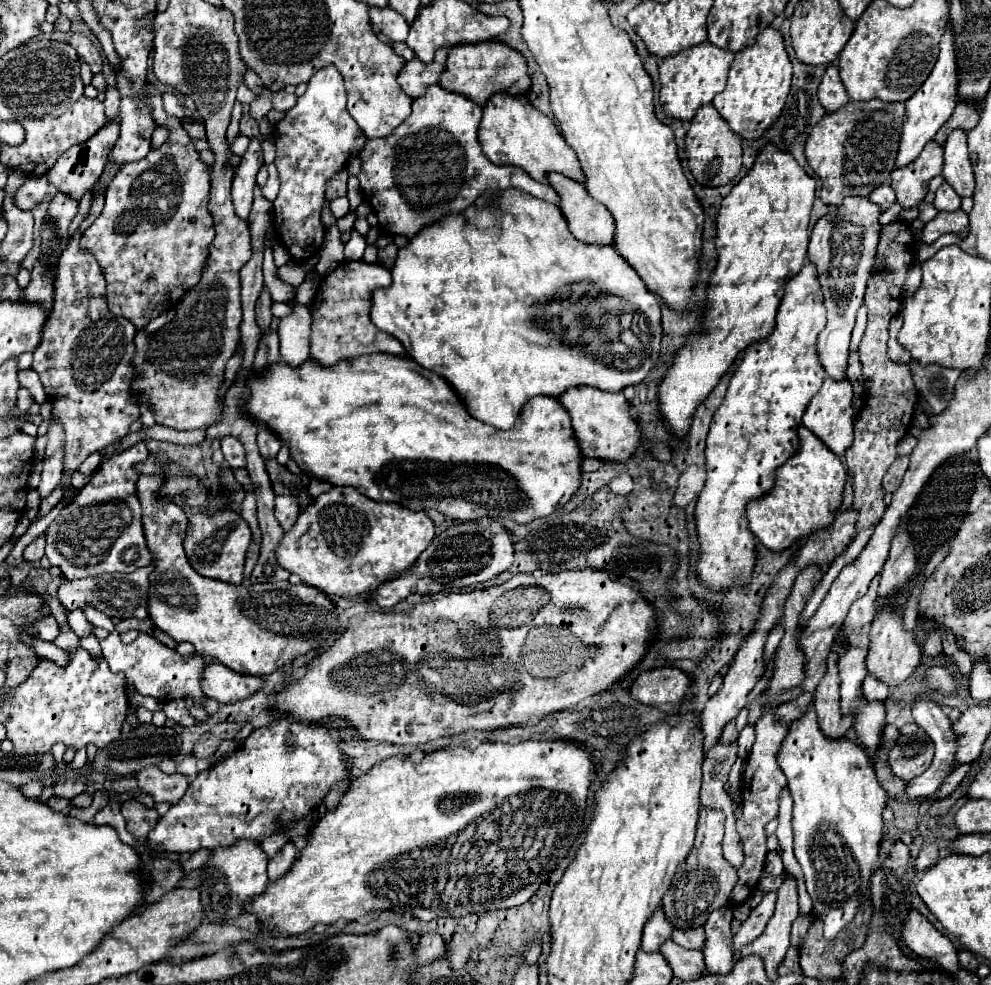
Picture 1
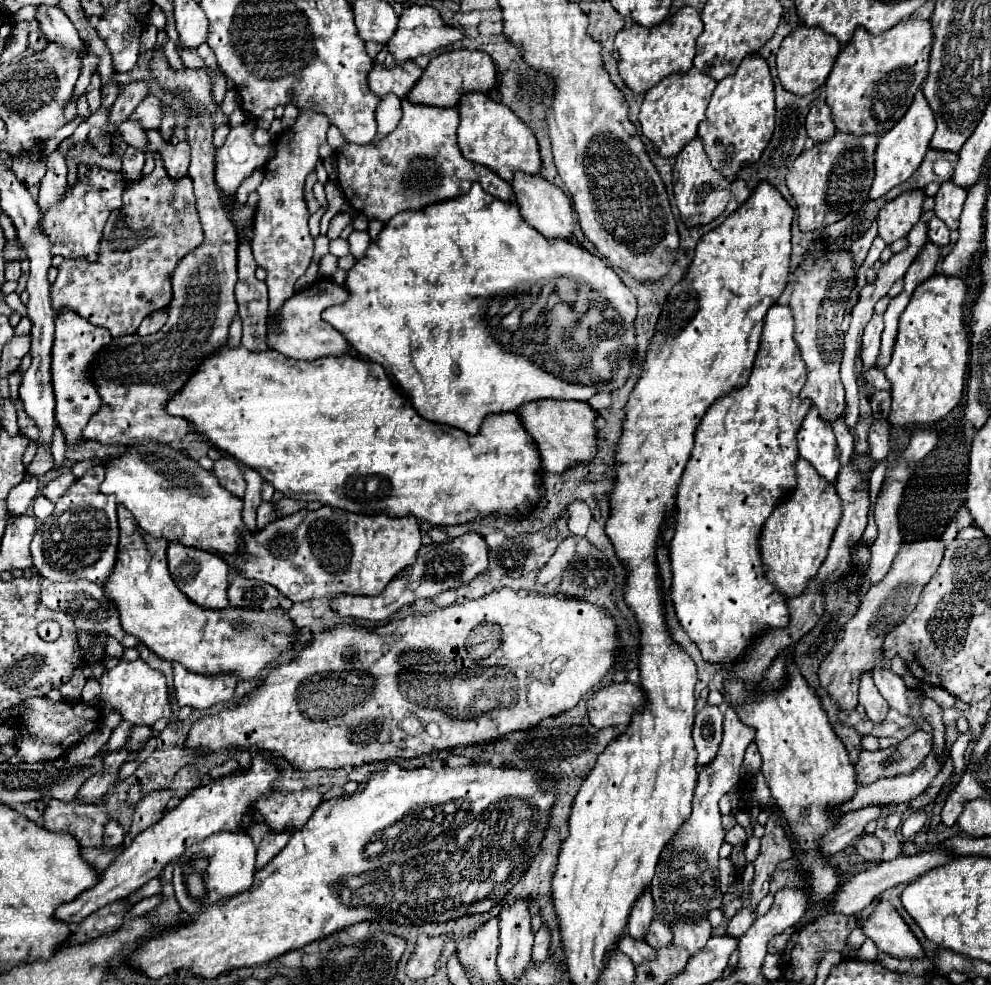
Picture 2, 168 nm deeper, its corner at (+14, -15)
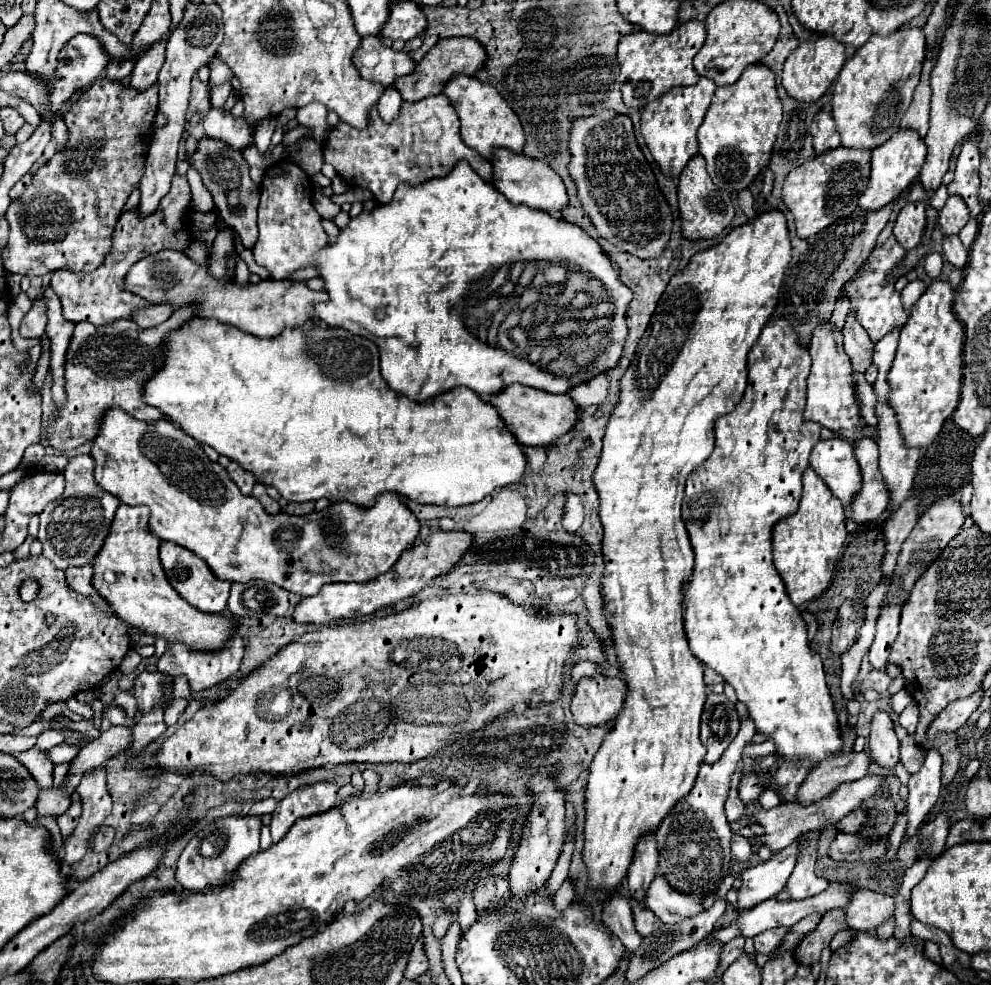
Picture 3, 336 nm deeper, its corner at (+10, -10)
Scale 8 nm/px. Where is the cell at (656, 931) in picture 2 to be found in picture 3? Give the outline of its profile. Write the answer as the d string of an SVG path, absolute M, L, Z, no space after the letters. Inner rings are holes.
M634 905L634 925L636 925L636 931L642 935L642 937L648 937L656 931L656 917L650 909L646 907L640 907L640 905Z

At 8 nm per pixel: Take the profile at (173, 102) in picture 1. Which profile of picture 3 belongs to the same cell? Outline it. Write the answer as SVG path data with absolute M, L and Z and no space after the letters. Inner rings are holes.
M98 79L92 83L78 103L64 115L68 125L68 143L32 177L32 185L20 199L10 203L6 221L10 223L10 239L2 251L4 269L20 275L44 275L56 269L94 271L102 265L112 247L114 227L122 215L130 191L144 173L144 157L132 157L132 143L150 143L152 121L158 111L158 87L134 91L126 83Z

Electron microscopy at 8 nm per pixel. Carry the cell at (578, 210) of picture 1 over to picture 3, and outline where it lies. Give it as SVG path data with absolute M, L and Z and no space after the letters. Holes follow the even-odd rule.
M496 149L492 155L492 167L494 167L494 187L512 203L526 205L530 209L546 211L550 215L558 215L568 207L568 195L566 187L560 179L560 175L548 167L546 163L538 159L530 159L524 153L514 153L506 149Z

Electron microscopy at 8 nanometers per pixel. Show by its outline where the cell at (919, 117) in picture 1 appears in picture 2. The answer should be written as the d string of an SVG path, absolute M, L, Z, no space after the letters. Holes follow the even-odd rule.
M918 92L906 116L902 116L902 120L890 132L886 132L886 136L878 140L874 154L874 184L868 192L868 200L882 198L888 190L906 182L918 170L928 152L932 134L934 134L934 116L930 112L930 106L926 104L926 98L922 96L922 92Z

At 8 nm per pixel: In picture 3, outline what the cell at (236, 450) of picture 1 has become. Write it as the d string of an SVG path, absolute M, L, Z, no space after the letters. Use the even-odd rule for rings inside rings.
M230 461L230 465L228 465L226 469L228 469L230 479L238 485L238 489L240 489L244 495L250 495L250 493L252 493L252 487L254 487L254 483L256 483L256 477L254 477L250 471L242 469L236 461Z

